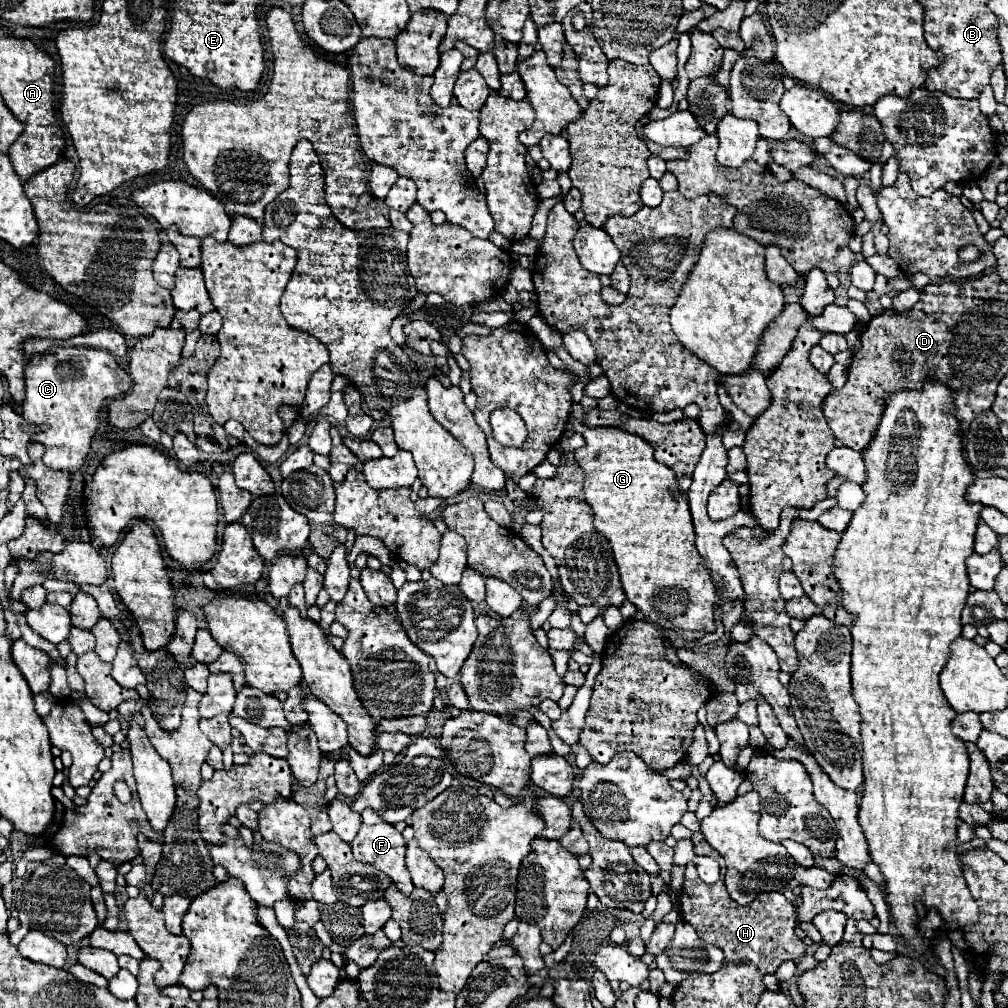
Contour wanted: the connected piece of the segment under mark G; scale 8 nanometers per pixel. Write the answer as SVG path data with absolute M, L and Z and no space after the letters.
M576 424L574 430L586 438L586 446L574 450L574 458L584 470L584 500L594 510L596 530L612 544L626 598L644 614L646 620L660 628L674 630L682 636L704 636L714 632L716 588L710 572L704 568L702 558L696 552L688 496L680 492L674 472L656 462L652 446L636 434L620 428L588 428L582 424Z

